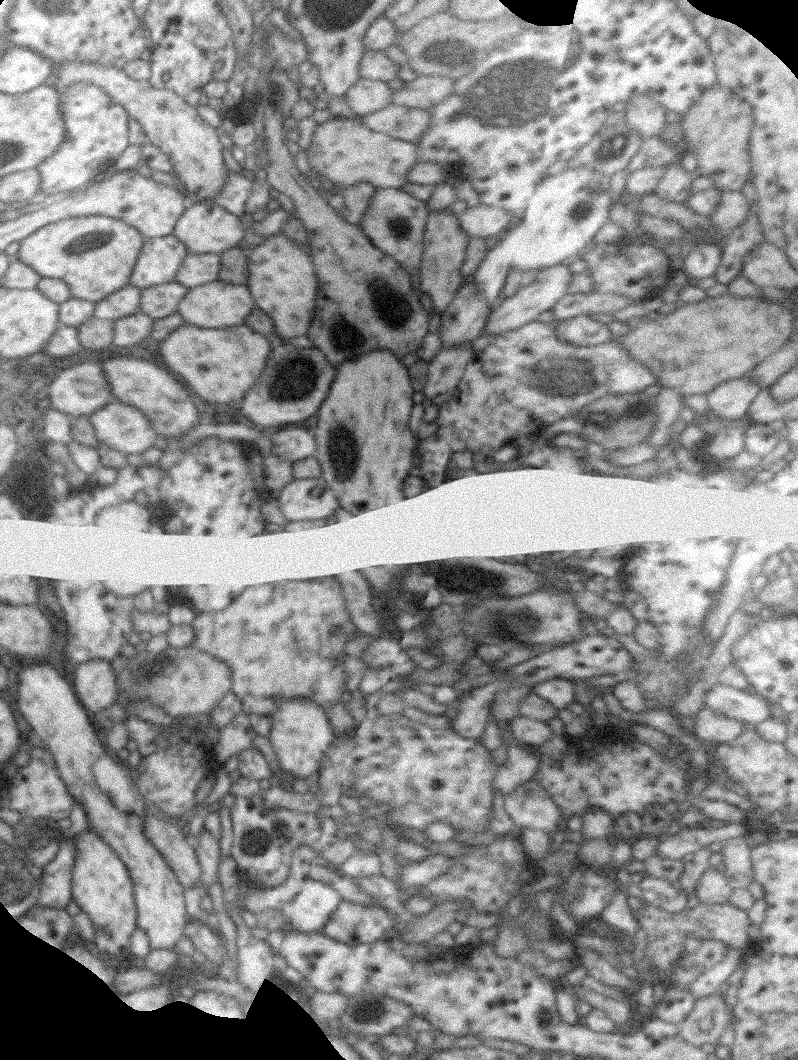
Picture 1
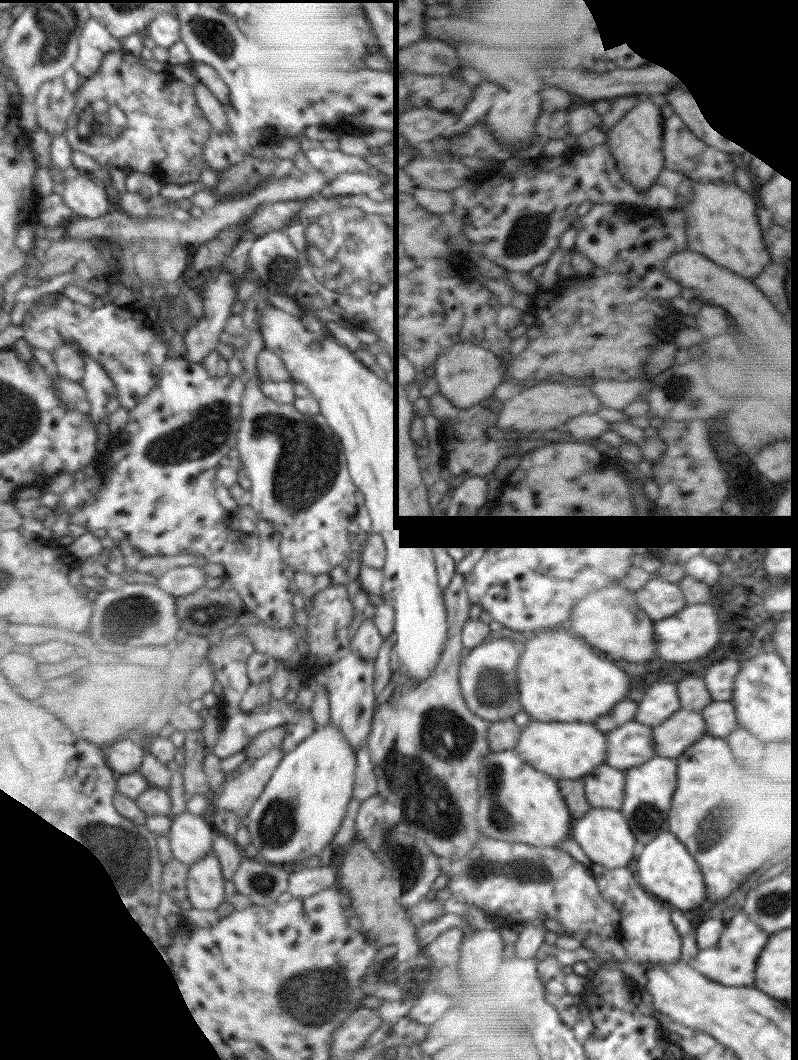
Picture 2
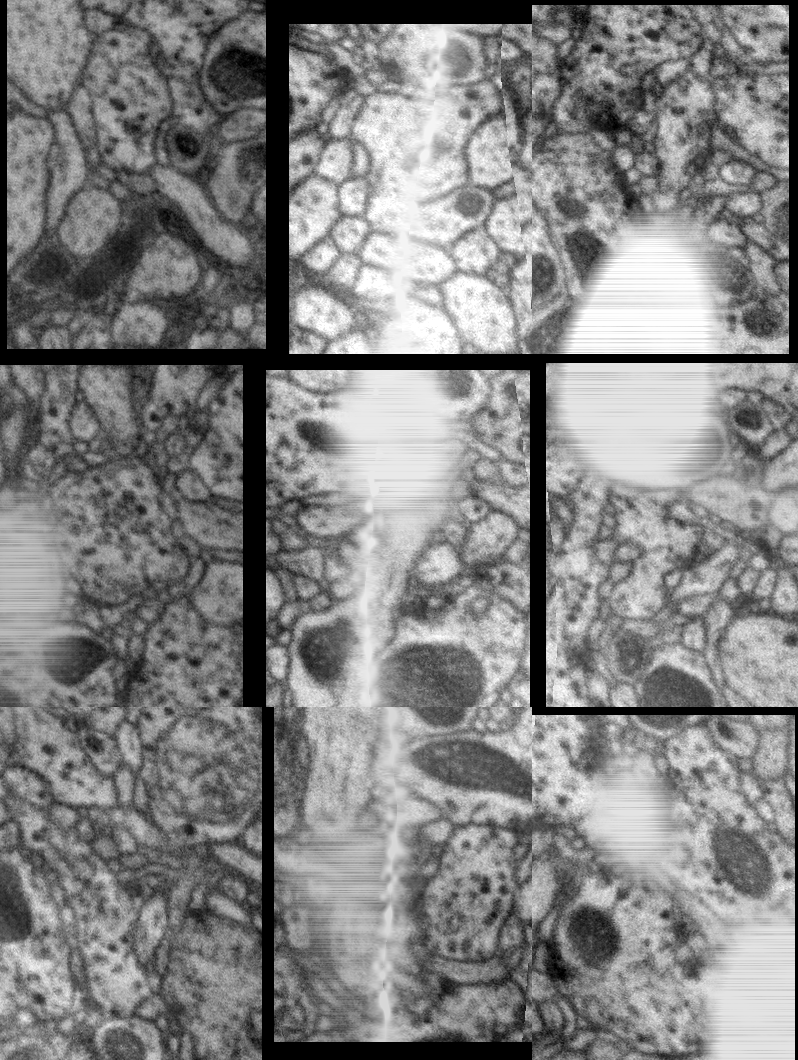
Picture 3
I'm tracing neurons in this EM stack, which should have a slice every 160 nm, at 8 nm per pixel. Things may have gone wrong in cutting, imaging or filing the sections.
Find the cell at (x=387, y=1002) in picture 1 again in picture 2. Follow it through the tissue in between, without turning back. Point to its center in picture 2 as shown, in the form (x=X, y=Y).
(x=428, y=57)

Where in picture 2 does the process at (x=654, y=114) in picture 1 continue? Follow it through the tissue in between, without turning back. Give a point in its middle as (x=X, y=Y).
(x=206, y=887)

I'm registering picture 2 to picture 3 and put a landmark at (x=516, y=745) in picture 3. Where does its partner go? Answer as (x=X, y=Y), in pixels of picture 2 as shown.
(x=195, y=474)

